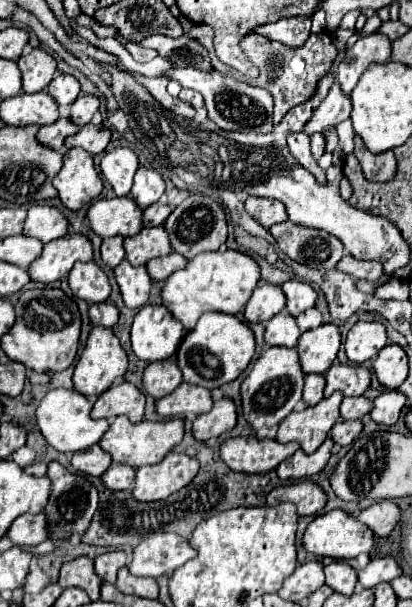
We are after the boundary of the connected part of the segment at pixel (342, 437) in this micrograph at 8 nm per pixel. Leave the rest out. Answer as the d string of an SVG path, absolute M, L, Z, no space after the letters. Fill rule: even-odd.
M338 421L332 431L330 431L330 437L334 443L346 447L350 445L362 431L362 423L360 421Z

